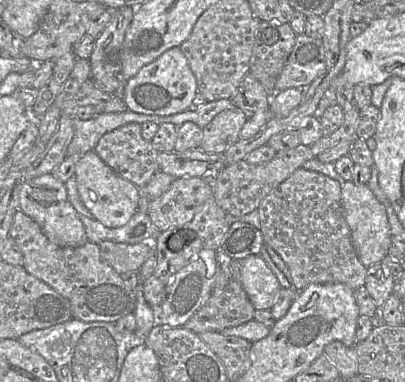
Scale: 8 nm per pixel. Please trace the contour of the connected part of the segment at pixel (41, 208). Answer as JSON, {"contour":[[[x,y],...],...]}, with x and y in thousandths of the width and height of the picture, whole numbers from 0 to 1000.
{"contour":[[[128,453],[64,474],[49,495],[47,521],[49,552],[81,573],[133,639],[198,644],[217,631],[205,584],[168,521],[160,479]]]}

